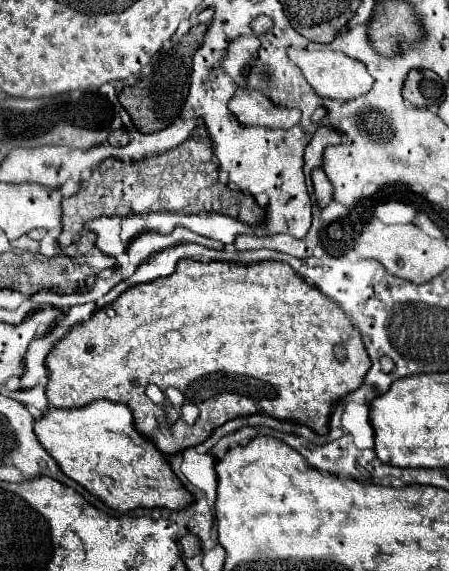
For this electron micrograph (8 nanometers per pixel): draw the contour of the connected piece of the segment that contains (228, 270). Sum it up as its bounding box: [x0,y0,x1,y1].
[45,259,371,455]

